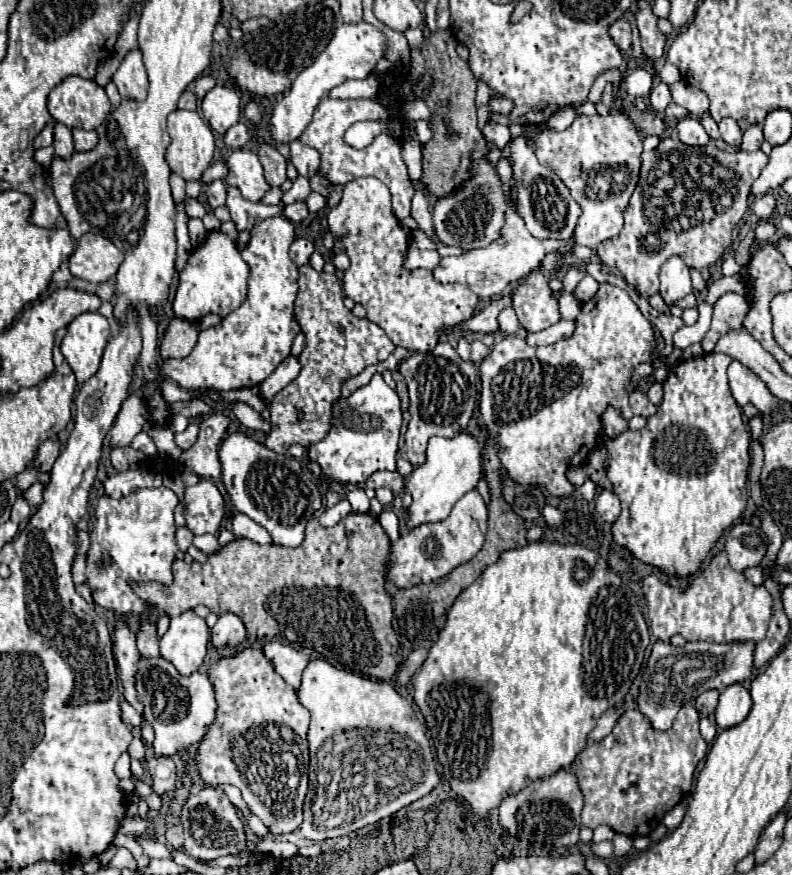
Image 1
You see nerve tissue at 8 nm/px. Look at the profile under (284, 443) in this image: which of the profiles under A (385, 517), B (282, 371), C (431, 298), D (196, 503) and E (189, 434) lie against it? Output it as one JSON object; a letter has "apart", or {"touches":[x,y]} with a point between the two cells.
{"A":"apart","B":{"touches":[288,383]},"C":{"touches":[382,329]},"D":"apart","E":"apart"}

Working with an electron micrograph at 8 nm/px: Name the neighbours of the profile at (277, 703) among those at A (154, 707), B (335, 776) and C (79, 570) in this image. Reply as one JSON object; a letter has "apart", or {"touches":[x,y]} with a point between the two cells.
{"A":{"touches":[215,710]},"B":{"touches":[308,754]},"C":"apart"}

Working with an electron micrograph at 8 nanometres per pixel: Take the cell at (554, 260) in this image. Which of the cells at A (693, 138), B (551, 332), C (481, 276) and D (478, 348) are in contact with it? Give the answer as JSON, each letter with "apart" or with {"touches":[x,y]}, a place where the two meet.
{"A":"apart","B":{"touches":[543,328]},"C":{"touches":[537,266]},"D":"apart"}

